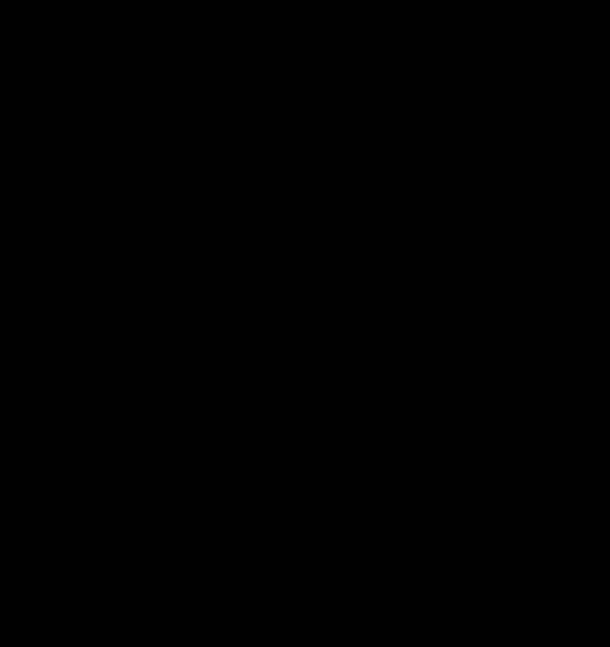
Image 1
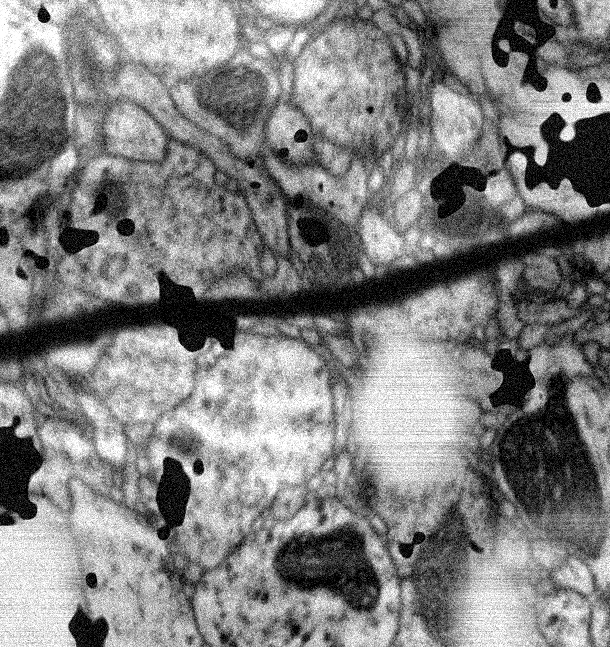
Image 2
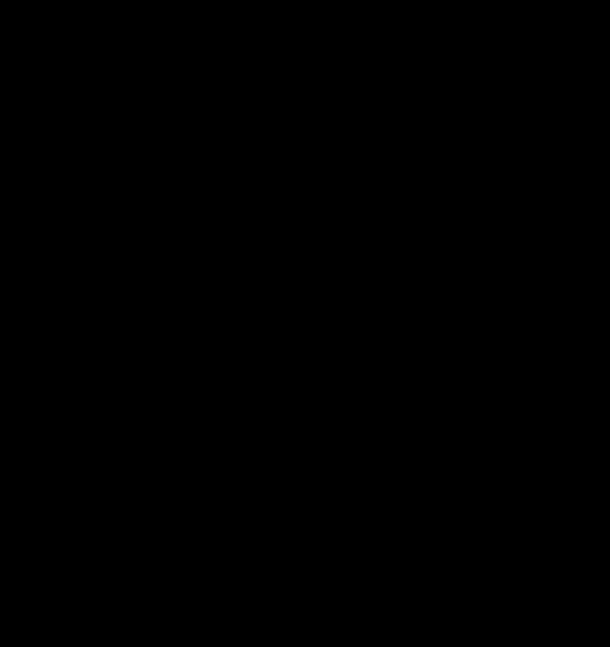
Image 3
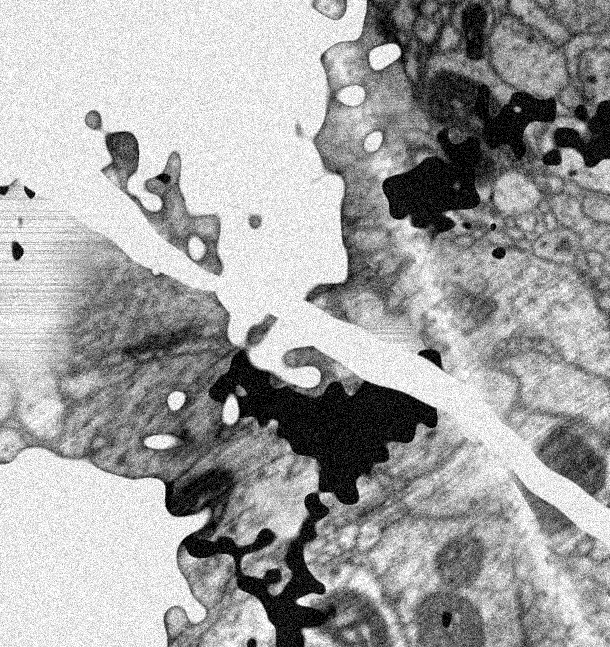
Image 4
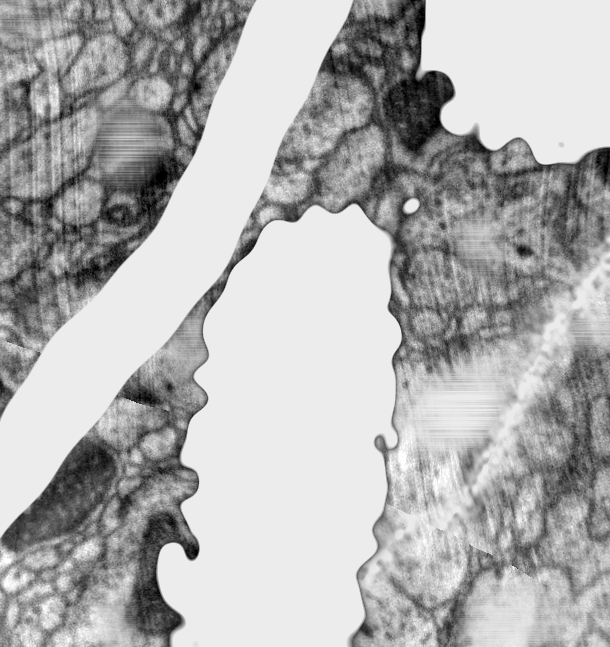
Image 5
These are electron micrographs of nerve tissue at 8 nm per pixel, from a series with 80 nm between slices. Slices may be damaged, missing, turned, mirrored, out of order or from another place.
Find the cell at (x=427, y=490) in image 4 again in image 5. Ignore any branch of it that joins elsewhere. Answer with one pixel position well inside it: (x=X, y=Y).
(x=157, y=446)

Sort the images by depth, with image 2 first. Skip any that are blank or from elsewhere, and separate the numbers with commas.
2, 5, 4

